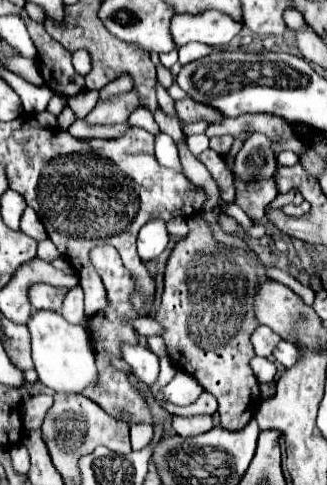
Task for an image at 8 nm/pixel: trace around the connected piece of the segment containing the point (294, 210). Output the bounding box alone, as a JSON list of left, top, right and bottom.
[282,200,310,217]

